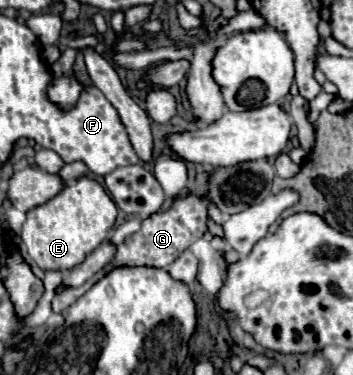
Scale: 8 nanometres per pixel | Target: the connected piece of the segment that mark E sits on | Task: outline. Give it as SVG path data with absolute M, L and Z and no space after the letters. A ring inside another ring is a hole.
M80 176L74 184L64 186L52 200L26 212L20 238L28 256L42 270L70 270L106 240L108 230L116 222L116 214L118 208L104 186L90 176Z

